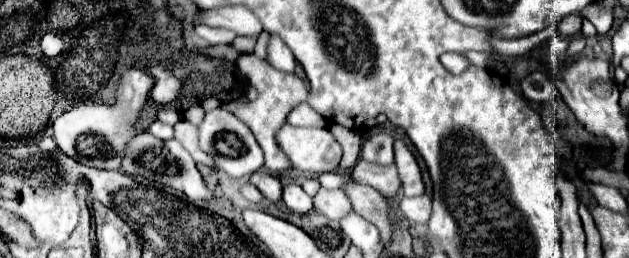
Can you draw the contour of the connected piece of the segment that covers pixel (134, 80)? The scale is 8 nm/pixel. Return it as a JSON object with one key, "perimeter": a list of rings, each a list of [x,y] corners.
{"perimeter":[[[130,68],[118,86],[118,102],[114,106],[80,104],[64,112],[60,118],[52,122],[52,138],[58,150],[62,150],[66,156],[74,158],[80,164],[86,164],[92,168],[116,170],[124,156],[126,142],[140,132],[136,128],[136,122],[152,86],[154,86],[154,80],[148,72]]]}

